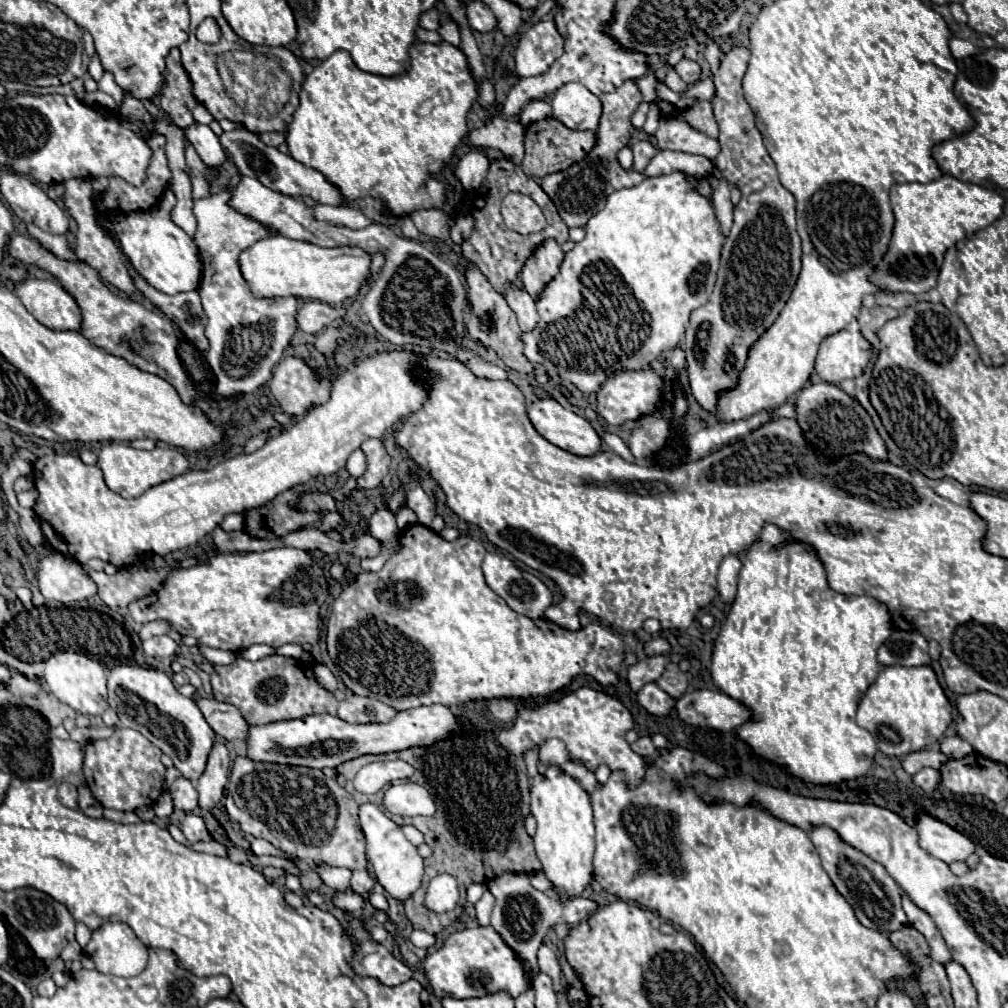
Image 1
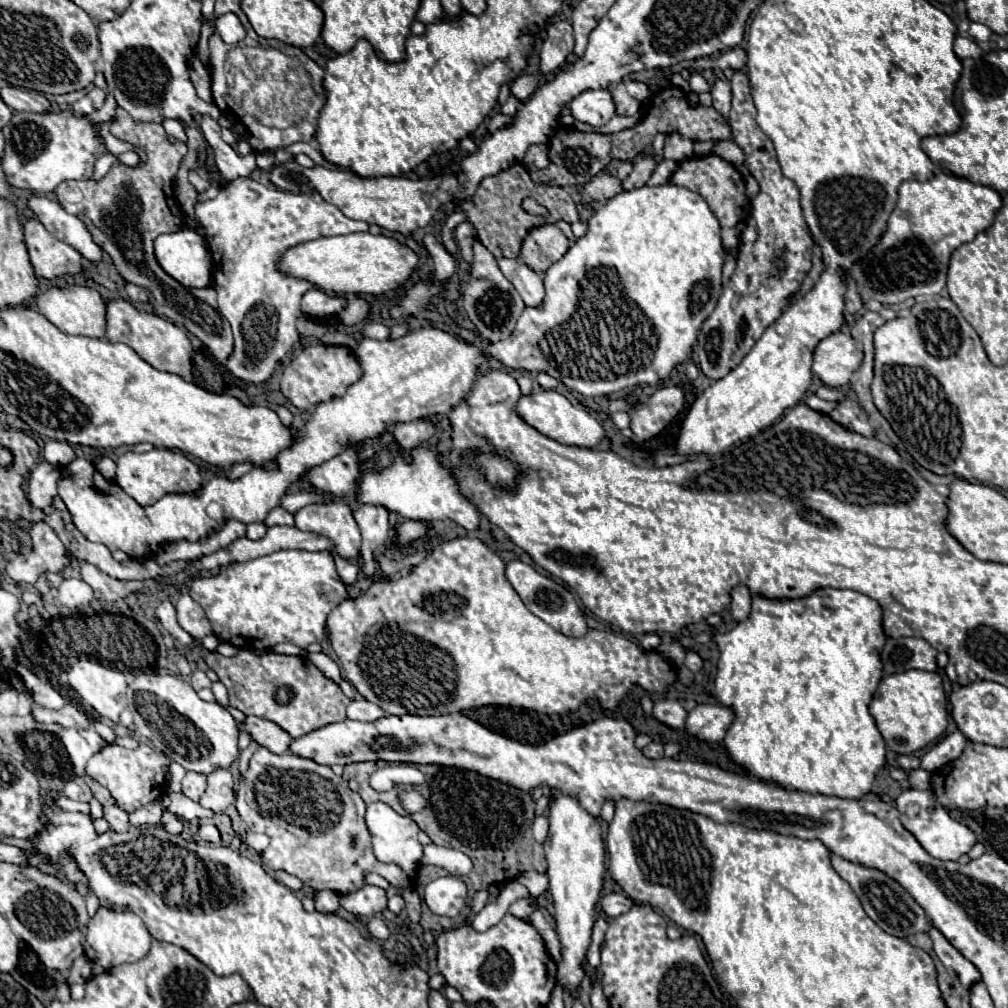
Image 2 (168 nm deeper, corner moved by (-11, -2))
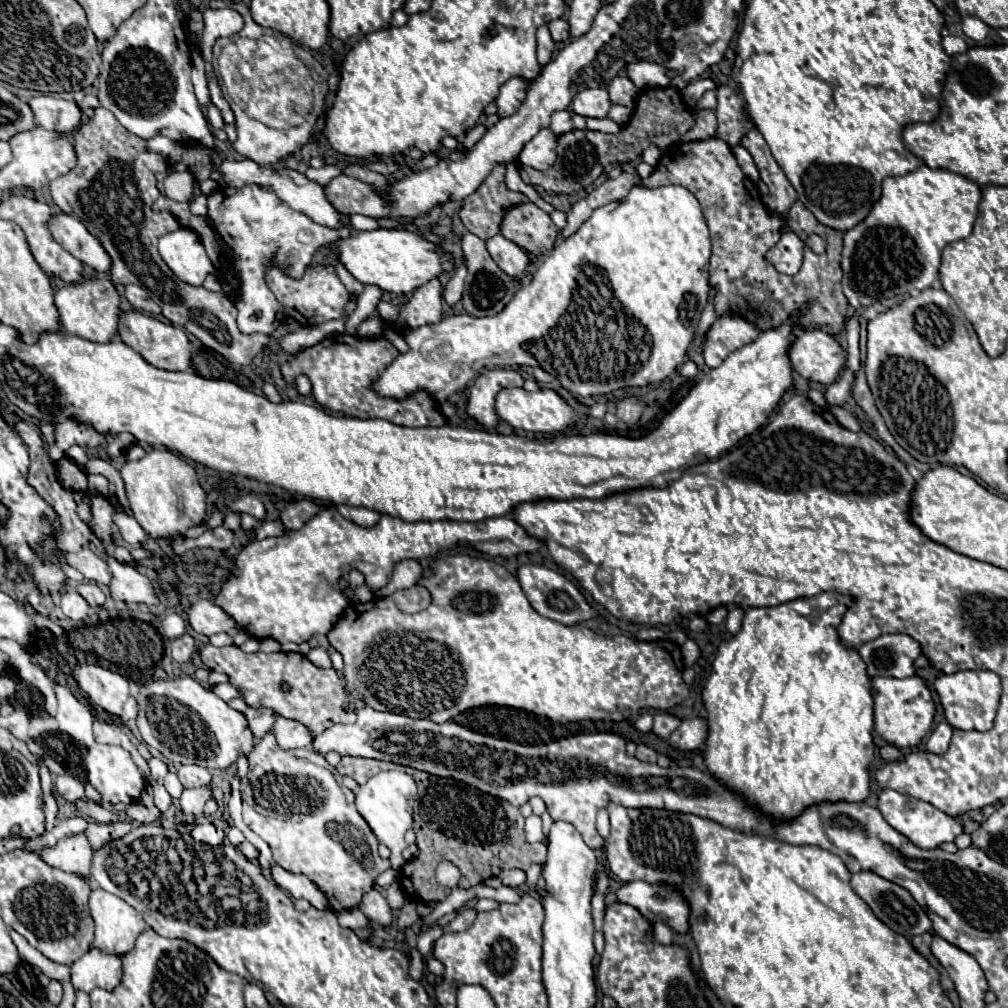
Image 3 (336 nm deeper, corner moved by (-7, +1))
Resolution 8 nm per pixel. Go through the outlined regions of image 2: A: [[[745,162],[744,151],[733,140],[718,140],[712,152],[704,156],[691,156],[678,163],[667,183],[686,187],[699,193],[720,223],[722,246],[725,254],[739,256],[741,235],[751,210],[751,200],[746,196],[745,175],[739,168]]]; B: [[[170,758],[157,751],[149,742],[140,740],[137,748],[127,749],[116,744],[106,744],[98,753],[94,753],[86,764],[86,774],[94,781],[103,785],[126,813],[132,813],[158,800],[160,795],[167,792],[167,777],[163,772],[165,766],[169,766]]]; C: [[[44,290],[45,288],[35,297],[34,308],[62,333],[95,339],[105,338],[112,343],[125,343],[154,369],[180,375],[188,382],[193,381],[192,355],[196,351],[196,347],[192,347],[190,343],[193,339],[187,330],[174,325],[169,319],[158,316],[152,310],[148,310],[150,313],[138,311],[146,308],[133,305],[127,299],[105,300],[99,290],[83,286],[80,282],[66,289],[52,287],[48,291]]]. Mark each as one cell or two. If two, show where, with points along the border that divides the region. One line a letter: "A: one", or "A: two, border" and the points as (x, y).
A: two, border (711, 152), (718, 154), (738, 168)
B: one
C: two, border (107, 300), (105, 319), (105, 337)

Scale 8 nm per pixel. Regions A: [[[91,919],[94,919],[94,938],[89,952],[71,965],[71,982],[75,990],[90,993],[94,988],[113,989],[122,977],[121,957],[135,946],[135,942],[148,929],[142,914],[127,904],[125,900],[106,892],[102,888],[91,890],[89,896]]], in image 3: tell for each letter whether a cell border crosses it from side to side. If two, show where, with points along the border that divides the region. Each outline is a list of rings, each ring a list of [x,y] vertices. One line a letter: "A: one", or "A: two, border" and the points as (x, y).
A: two, border (90, 949), (95, 948), (103, 953), (121, 956)

